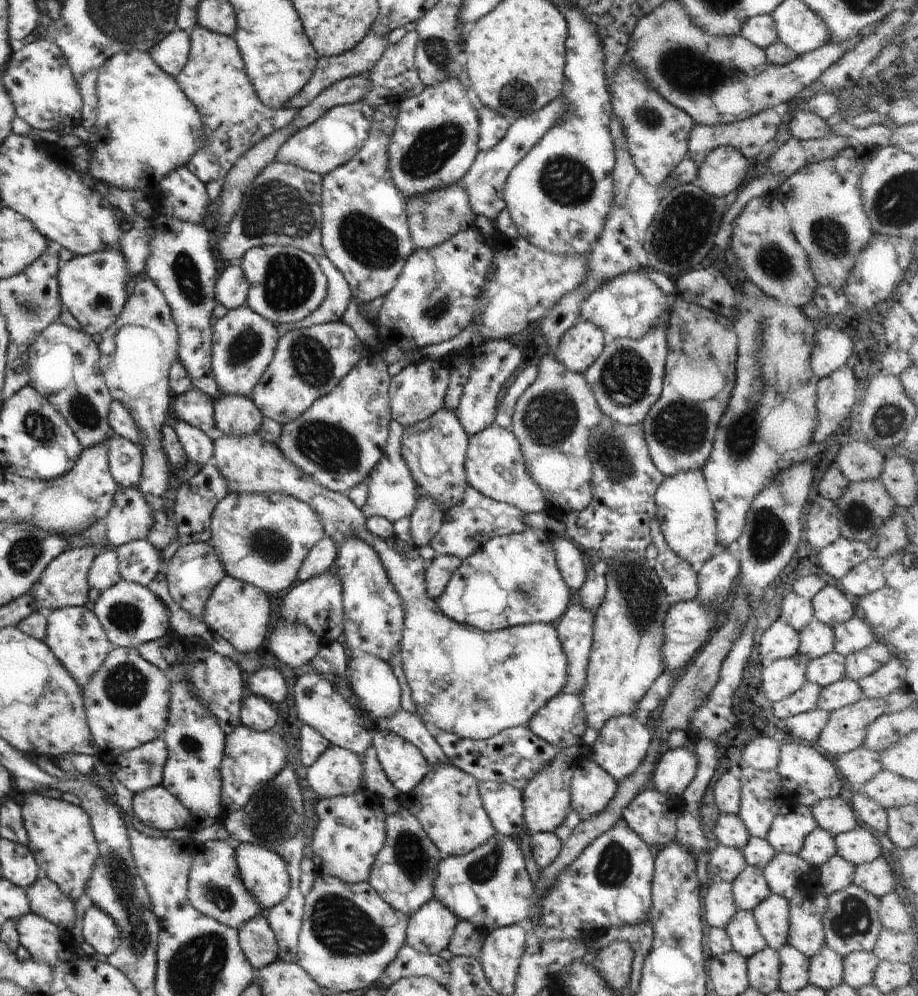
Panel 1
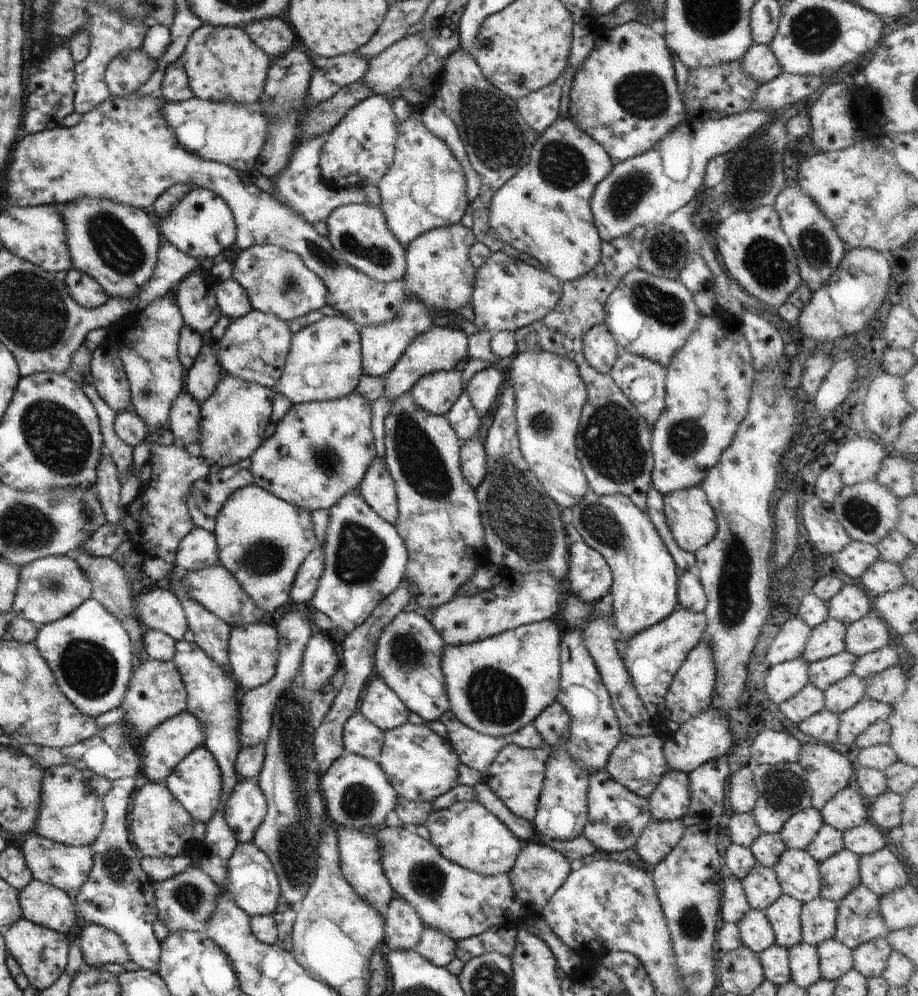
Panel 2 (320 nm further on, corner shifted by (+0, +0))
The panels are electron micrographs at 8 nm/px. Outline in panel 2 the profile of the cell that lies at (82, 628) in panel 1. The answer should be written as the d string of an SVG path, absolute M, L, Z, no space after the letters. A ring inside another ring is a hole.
M90 598L80 604L80 607L76 608L69 616L53 624L40 626L34 644L40 652L40 656L46 660L48 668L52 670L62 694L85 716L96 719L101 714L122 705L124 690L128 688L128 682L130 682L130 676L136 663L134 644L132 644L128 630L122 626L122 622L116 620L116 616L110 614L110 610L104 608L98 600Z

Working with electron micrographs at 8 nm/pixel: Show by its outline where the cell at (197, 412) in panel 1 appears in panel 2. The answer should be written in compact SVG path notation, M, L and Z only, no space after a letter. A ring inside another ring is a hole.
M203 344L194 366L186 371L184 390L192 396L192 400L202 404L212 396L222 375L223 369L212 352L212 346Z

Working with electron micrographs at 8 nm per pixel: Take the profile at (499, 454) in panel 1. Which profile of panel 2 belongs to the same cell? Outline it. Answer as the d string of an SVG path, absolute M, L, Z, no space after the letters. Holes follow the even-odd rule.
M479 435L472 436L462 442L460 448L460 467L464 480L472 486L478 488L484 481L487 472L487 455L484 442L479 439Z

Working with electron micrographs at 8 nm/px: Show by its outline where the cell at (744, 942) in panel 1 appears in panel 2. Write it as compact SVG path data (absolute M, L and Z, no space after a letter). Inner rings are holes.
M748 910L737 926L743 946L754 953L760 954L776 945L772 926L768 924L763 911Z

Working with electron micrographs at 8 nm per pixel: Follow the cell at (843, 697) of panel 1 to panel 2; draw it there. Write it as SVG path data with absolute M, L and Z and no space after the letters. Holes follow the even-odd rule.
M851 673L831 688L826 688L823 694L825 709L838 715L865 698L864 682Z

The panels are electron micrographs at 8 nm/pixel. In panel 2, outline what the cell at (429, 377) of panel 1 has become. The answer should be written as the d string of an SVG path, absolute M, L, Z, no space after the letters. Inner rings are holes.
M462 371L432 372L422 376L407 393L418 408L432 415L445 416L462 394Z

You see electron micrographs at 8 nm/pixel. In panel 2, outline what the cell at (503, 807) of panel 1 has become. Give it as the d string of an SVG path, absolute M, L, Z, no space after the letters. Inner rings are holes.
M508 744L498 752L498 756L488 768L485 784L498 796L500 803L504 804L509 812L526 822L532 823L536 816L538 796L544 783L544 768L552 750L549 745L546 748L528 750Z

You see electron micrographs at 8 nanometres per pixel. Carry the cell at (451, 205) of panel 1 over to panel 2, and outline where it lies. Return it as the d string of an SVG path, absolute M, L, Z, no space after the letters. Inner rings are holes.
M462 222L430 230L412 240L405 254L406 276L403 282L407 294L416 296L430 308L450 310L454 314L458 314L466 304L471 304L478 268L468 258L468 250L474 242L476 238L472 230Z

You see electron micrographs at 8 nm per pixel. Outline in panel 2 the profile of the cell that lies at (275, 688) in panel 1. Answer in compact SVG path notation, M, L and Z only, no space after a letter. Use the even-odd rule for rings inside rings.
M256 622L238 628L231 628L228 644L230 671L241 691L256 689L267 684L276 674L278 665L278 632L274 625Z

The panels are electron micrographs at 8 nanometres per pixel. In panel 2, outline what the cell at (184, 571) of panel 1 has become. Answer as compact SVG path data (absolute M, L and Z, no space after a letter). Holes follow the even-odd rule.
M195 527L178 546L176 567L180 571L194 571L220 564L216 536L202 528Z

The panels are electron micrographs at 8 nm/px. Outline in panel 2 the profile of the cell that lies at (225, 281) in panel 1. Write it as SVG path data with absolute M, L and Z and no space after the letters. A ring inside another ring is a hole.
M236 280L218 281L214 288L216 303L223 316L227 316L230 321L246 316L253 309L250 300L244 292L244 288L236 283Z

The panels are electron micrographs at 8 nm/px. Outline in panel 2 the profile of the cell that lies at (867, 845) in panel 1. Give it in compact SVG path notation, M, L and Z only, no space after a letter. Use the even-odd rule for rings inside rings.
M865 822L861 826L842 831L844 848L854 852L858 857L872 855L887 847L887 841L882 832L872 822Z

